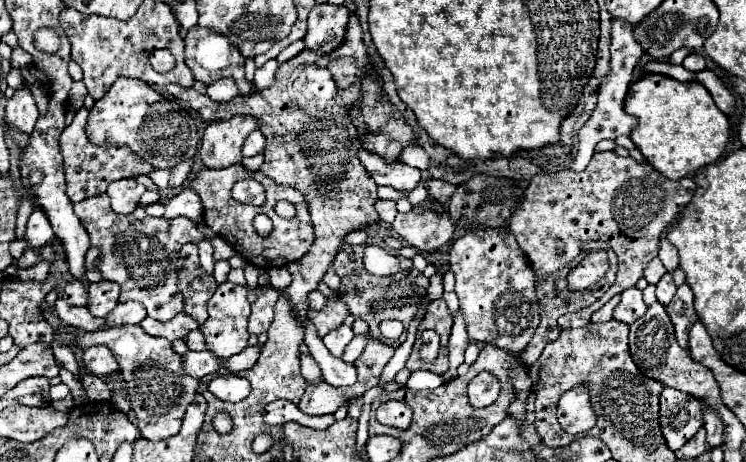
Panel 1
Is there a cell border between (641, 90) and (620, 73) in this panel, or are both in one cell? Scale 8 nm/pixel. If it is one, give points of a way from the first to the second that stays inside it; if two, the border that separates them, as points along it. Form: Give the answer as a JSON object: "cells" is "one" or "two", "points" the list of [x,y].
{"cells":"two","points":[[630,136],[638,122],[636,116],[627,114],[625,110],[625,96],[632,81]]}

